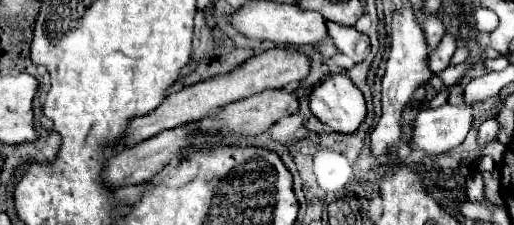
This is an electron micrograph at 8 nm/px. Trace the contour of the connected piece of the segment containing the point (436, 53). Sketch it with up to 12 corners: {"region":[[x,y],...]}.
{"region":[[445,34],[429,52],[429,68],[441,72],[451,64],[459,34]]}

